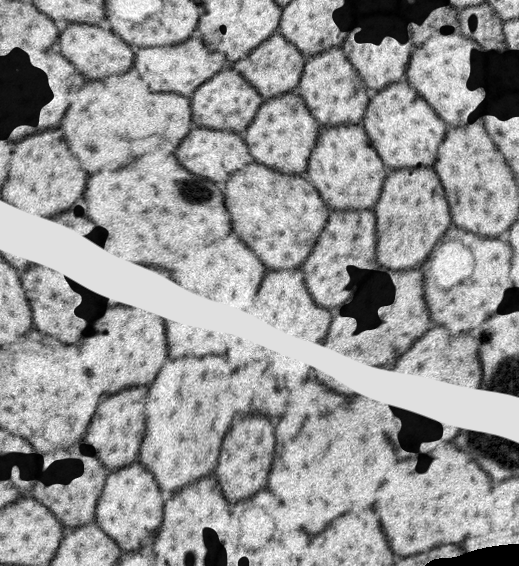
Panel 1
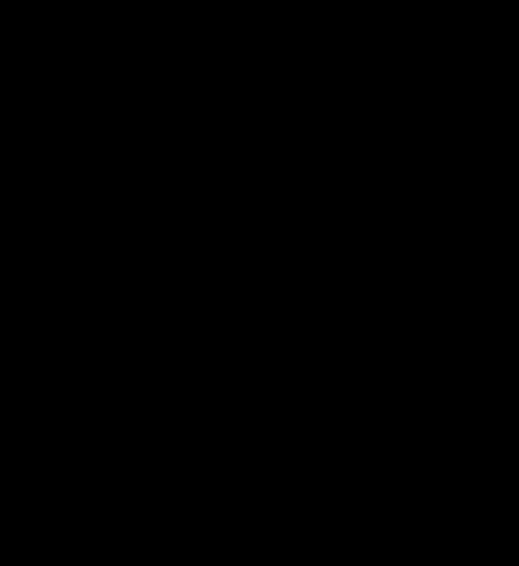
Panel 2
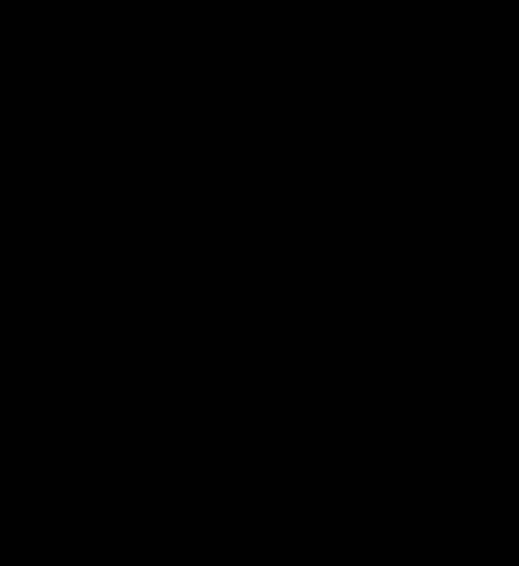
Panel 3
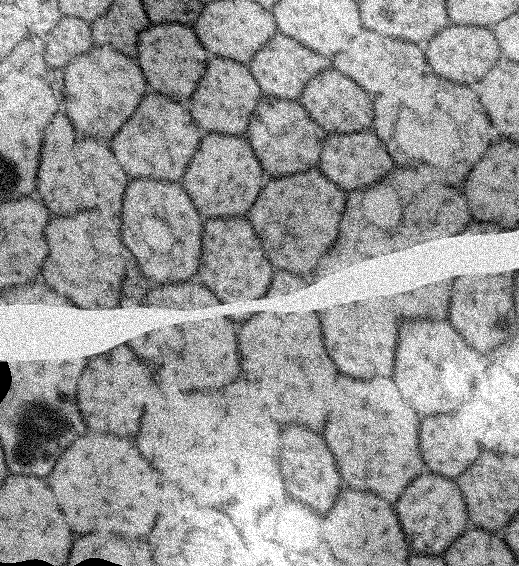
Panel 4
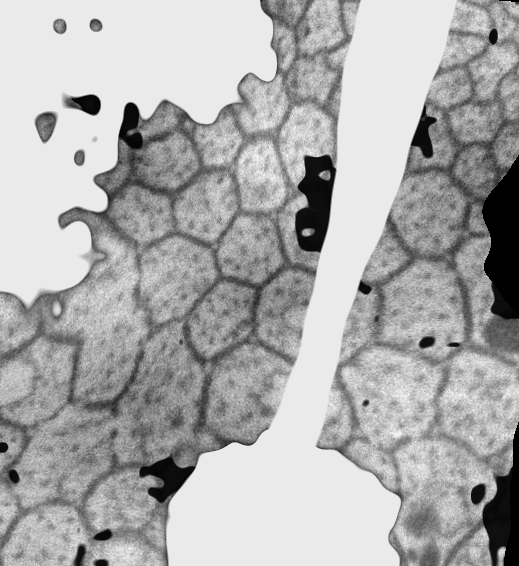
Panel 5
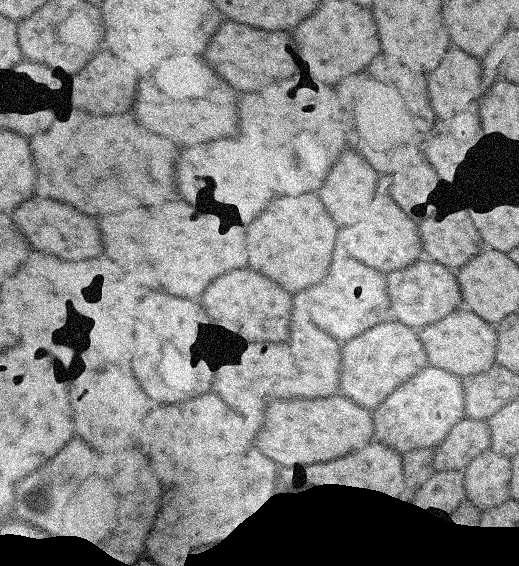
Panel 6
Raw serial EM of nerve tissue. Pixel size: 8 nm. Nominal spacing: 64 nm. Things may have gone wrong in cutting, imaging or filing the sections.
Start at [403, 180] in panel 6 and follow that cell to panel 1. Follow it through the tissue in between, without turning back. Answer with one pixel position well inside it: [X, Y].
[226, 103]

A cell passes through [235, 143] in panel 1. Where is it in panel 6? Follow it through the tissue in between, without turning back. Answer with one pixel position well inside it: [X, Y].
[348, 195]

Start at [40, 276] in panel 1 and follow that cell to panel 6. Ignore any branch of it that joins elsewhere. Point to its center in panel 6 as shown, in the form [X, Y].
[244, 59]

